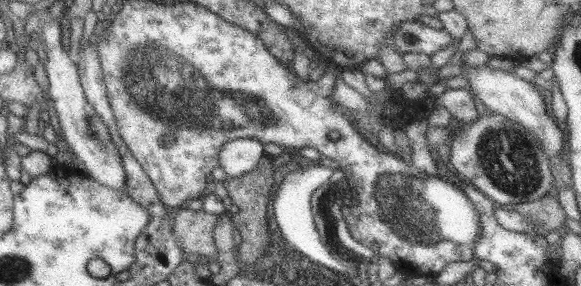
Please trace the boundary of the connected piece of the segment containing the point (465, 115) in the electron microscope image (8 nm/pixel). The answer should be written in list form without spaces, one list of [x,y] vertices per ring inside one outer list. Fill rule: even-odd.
[[[445,88],[444,93],[434,96],[434,105],[442,105],[450,113],[453,122],[474,123],[478,119],[472,95],[466,89]]]

